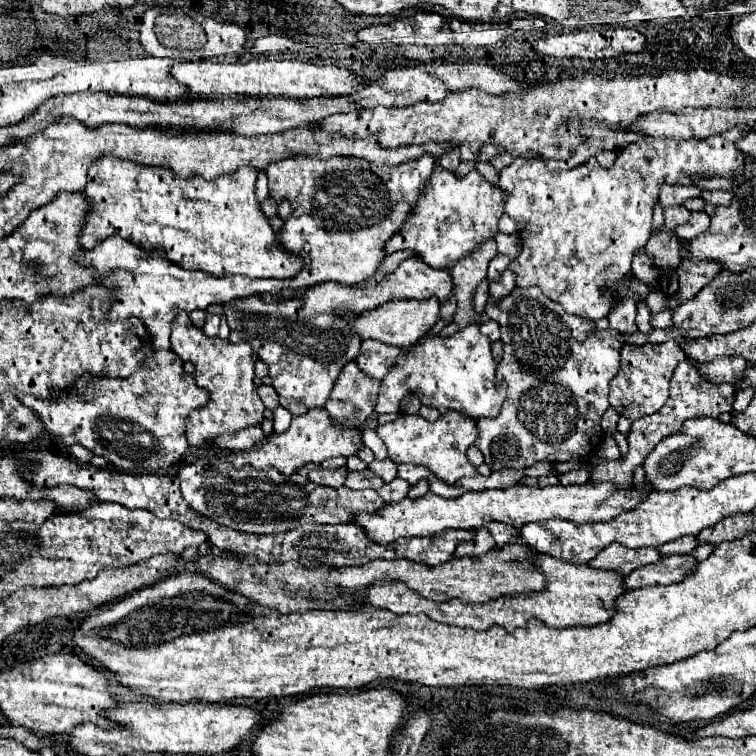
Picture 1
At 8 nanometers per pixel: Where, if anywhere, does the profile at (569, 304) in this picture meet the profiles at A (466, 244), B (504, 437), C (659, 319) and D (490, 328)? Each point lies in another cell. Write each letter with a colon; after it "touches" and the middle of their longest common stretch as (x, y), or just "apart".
A: touches (507, 199)
B: touches (557, 302)
C: apart
D: apart

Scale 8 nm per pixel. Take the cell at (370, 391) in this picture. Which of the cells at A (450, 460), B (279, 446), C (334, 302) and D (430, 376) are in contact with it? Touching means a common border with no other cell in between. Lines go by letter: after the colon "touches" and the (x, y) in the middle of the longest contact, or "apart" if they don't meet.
A: apart
B: touches (340, 422)
C: touches (336, 378)
D: touches (377, 397)

